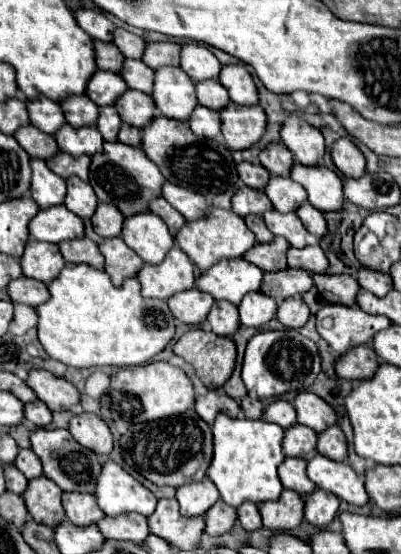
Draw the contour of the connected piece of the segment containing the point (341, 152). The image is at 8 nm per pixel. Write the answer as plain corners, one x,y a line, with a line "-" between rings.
340,138
332,144
330,150
334,166
344,174
344,176
362,176
366,172
366,160
362,152
352,144
348,138

